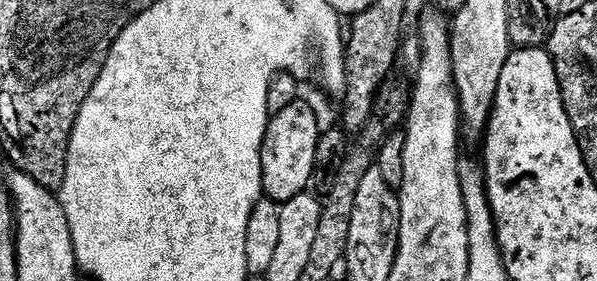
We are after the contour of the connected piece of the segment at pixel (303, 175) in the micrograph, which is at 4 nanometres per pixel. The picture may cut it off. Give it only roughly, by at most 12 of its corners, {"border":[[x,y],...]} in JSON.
{"border":[[295,100],[260,147],[264,196],[305,195],[322,125]]}

